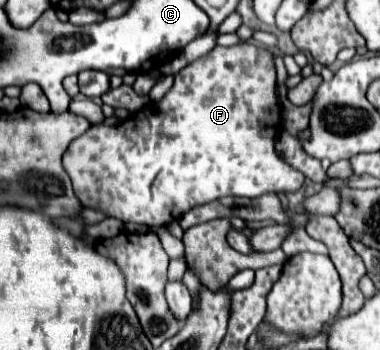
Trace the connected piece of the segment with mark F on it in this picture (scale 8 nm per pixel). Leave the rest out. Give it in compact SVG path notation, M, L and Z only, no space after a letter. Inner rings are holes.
M239 43L233 47L219 47L217 45L209 55L189 63L185 69L175 73L175 85L159 103L149 103L145 109L133 113L131 117L127 117L125 121L121 121L115 127L91 125L89 131L85 131L81 137L77 137L71 143L71 147L63 155L63 167L65 167L67 175L71 175L75 195L79 197L79 201L85 207L103 209L109 217L115 217L119 221L133 221L133 223L143 223L143 225L151 227L151 225L169 225L173 219L177 219L179 215L183 215L191 207L201 205L201 203L209 203L209 201L215 201L215 199L221 199L227 195L261 197L265 193L293 193L293 191L297 191L305 181L303 173L293 169L291 165L287 165L273 149L273 139L279 133L279 121L281 121L281 107L277 103L277 129L275 129L275 93L273 93L273 89L275 89L275 67L273 67L273 55L269 51L255 47L251 43Z

